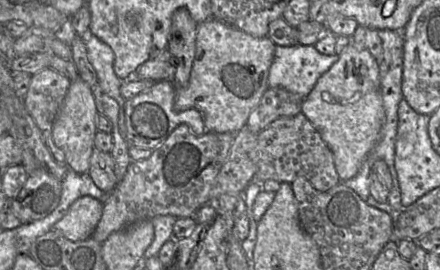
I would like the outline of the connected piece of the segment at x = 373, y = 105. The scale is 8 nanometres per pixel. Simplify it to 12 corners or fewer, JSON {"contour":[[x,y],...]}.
{"contour":[[349,44],[301,108],[353,178],[385,123],[378,62]]}

